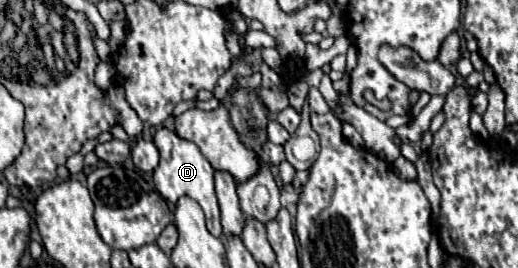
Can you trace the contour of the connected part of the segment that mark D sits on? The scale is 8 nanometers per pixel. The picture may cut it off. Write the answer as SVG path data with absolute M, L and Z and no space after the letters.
M159 127L155 131L153 143L159 149L159 165L153 169L153 183L155 189L163 195L165 201L175 203L179 197L187 195L191 199L195 199L205 217L207 217L207 229L215 235L221 237L221 221L219 221L219 205L217 205L217 197L215 197L215 187L213 187L213 167L211 163L205 159L205 155L201 153L201 149L187 139L181 139L175 131L167 129L167 127Z

